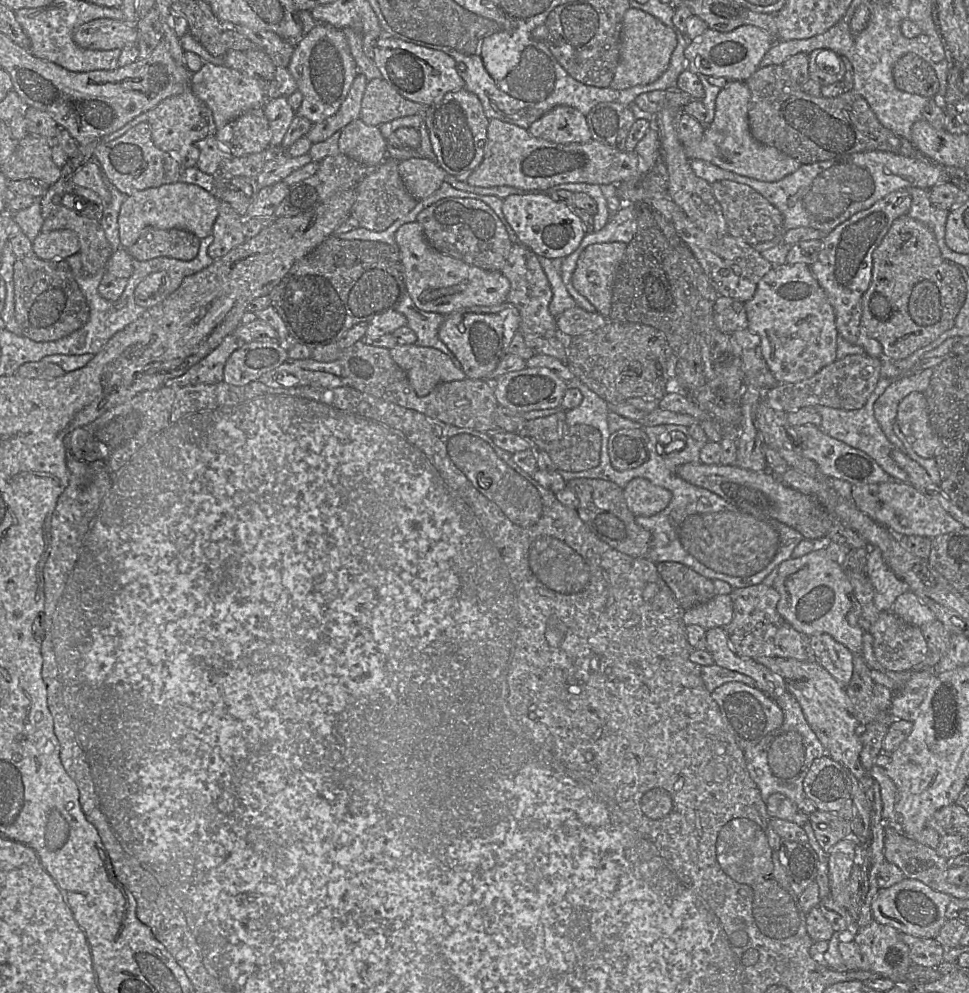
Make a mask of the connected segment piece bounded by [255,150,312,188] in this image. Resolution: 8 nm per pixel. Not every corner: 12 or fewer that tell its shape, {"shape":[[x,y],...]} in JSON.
{"shape":[[278,150],[255,180],[260,188],[283,181],[309,164],[308,153]]}

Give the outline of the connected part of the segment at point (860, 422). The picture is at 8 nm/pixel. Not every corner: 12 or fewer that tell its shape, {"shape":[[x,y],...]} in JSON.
{"shape":[[881,377],[857,410],[811,406],[820,429],[874,459],[893,480],[908,482],[891,457],[895,446],[874,415],[893,378]]}

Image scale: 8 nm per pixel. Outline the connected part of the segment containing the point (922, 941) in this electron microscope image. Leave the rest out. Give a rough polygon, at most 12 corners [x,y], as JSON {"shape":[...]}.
{"shape":[[900,933],[914,964],[937,969],[945,948],[933,938]]}

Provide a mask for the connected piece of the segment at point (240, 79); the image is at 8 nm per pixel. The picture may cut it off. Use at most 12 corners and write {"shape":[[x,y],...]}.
{"shape":[[204,63],[190,88],[212,111],[217,130],[263,108],[256,80]]}

